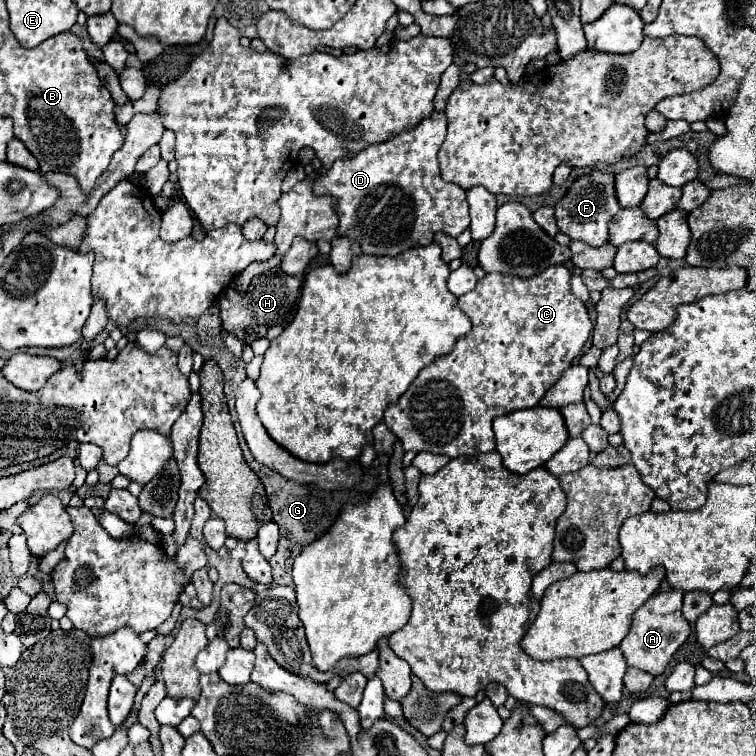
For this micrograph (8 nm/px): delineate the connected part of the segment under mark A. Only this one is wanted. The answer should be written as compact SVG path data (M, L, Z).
M678 589L656 593L652 597L652 601L646 601L644 607L640 607L634 613L634 621L632 621L630 633L620 643L624 659L626 659L626 663L630 667L644 669L646 673L650 673L654 677L660 675L668 667L672 655L684 645L684 641L688 639L688 635L692 631L690 623L680 613L682 597L684 597L684 593L678 591Z

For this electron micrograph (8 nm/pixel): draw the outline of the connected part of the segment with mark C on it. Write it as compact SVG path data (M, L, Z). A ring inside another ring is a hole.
M552 265L530 279L488 273L470 293L458 297L458 307L472 321L472 331L456 341L450 355L424 367L398 403L390 405L384 413L384 423L402 441L404 451L428 451L448 457L476 457L494 451L494 417L516 409L536 407L580 355L590 337L592 321L588 309L572 295L568 281L570 271L564 265Z

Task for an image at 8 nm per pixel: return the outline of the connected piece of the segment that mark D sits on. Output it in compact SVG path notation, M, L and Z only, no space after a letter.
M434 111L430 117L426 117L424 121L420 121L416 127L404 129L400 135L396 135L396 137L384 141L384 143L372 143L372 145L368 145L366 149L362 149L362 151L358 151L358 153L350 153L350 155L346 155L346 157L342 157L342 159L336 159L336 161L332 163L332 167L330 167L326 173L318 173L316 179L314 179L314 183L312 183L314 193L316 193L318 197L328 195L328 197L336 199L336 213L338 213L338 219L340 219L336 237L348 237L348 239L358 241L364 255L388 255L388 257L396 257L396 255L400 255L400 253L406 251L406 249L430 245L432 239L434 239L434 235L436 235L438 231L442 231L442 233L446 233L446 235L452 235L452 237L458 237L462 231L466 231L468 225L470 225L468 203L466 203L466 191L460 189L460 185L456 185L456 183L446 183L446 181L440 177L440 169L438 169L438 159L436 159L436 155L438 155L438 149L440 149L444 137L446 137L446 117L444 117L444 111Z

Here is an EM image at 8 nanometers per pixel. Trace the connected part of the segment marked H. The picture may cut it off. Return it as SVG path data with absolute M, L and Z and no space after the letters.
M270 269L252 279L244 295L238 293L222 293L220 297L220 319L222 329L232 333L244 345L254 343L260 337L266 337L266 331L272 325L288 325L294 317L294 307L300 297L302 281L298 277L280 273L280 269Z

